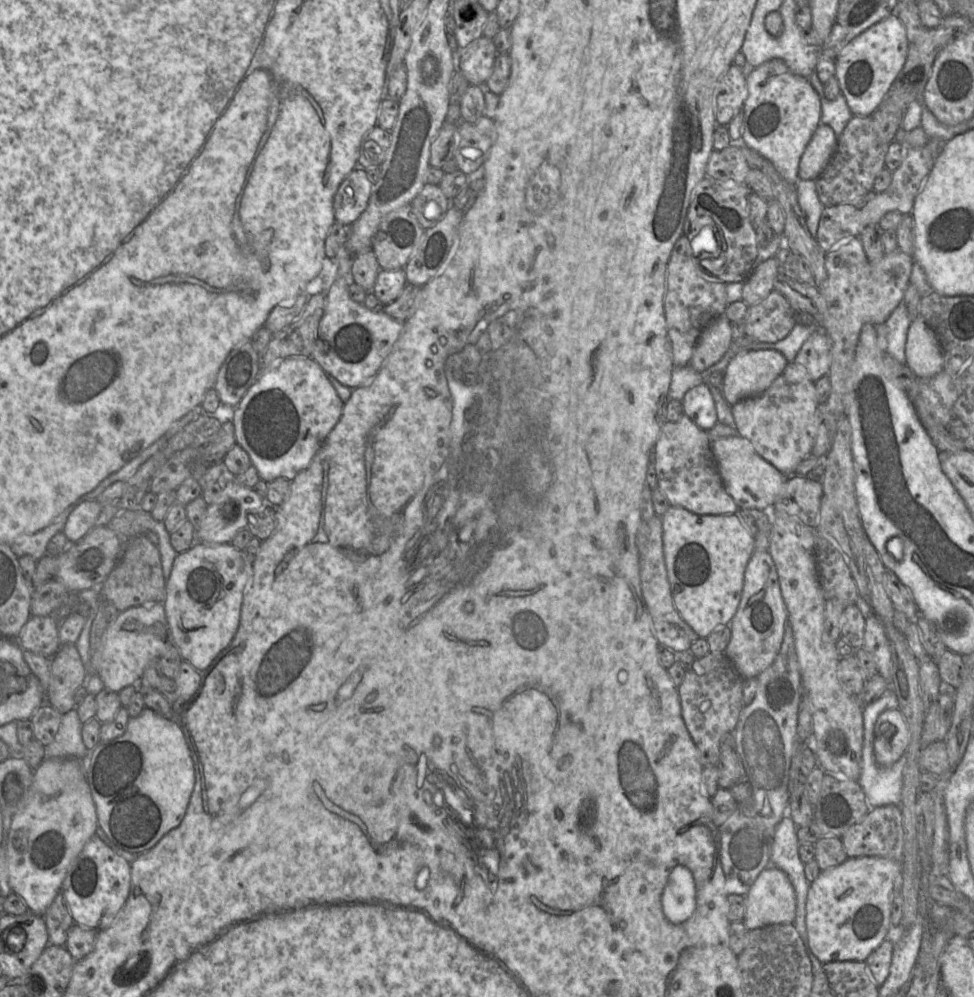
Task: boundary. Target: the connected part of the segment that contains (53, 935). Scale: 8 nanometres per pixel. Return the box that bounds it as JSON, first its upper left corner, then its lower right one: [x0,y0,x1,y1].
[44,891,74,946]

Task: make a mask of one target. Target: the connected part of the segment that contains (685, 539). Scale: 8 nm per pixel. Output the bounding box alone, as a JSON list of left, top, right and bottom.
[661,506,755,639]

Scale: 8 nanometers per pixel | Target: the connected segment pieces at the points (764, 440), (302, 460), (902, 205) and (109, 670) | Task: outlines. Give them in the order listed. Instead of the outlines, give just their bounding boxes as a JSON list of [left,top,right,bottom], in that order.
[[732,362,819,477],[229,356,344,482],[816,142,935,252],[91,603,176,693]]

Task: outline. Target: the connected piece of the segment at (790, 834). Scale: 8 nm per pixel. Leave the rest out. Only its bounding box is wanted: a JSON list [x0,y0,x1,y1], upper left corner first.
[771,815,823,977]

